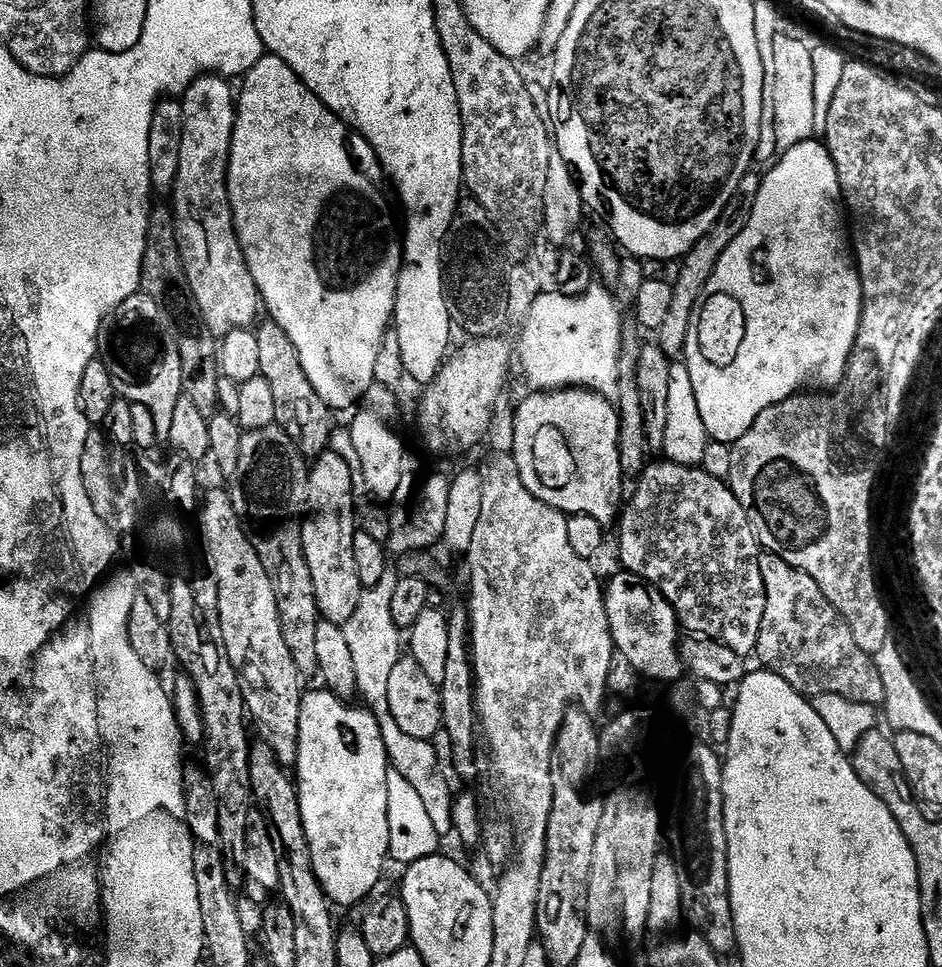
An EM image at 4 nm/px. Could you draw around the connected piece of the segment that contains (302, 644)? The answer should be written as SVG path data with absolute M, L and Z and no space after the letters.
M275 424L244 433L238 470L234 470L230 477L234 510L238 510L246 538L250 538L266 574L270 574L274 598L278 602L282 638L286 638L286 650L290 650L296 671L301 674L315 673L318 669L314 633L322 618L314 598L314 578L310 578L310 566L306 562L302 542L302 517L309 507L309 471L305 457L291 442L289 435Z

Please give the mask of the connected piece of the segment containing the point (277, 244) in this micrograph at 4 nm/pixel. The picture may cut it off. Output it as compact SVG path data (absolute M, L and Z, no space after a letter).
M265 54L259 62L243 77L244 89L239 89L236 106L236 125L230 146L230 162L228 163L228 197L232 207L232 217L236 227L236 237L242 246L242 254L246 258L246 266L254 278L260 291L262 308L265 313L294 342L294 350L298 350L298 358L302 358L302 370L306 370L306 378L310 378L310 386L318 390L318 398L326 402L333 410L339 408L355 409L364 395L375 385L374 362L377 361L383 336L386 334L396 315L396 295L398 294L398 278L404 268L404 237L398 223L398 212L392 209L388 201L390 184L386 179L384 168L376 151L364 136L352 131L343 120L335 116L319 98L282 62L282 58Z

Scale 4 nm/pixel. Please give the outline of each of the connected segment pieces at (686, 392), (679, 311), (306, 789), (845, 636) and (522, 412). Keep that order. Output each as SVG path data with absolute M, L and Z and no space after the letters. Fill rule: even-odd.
M683 363L672 365L672 381L670 382L669 421L666 427L665 457L674 464L689 466L702 465L705 472L714 478L727 481L730 474L730 458L732 449L727 444L710 443L705 423L698 411L697 399L694 398L694 386L690 381L690 370ZM708 444L710 445L708 448ZM704 460L704 461L703 461Z
M739 199L730 201L724 215L718 218L718 222L714 222L714 226L708 231L707 236L703 236L679 261L680 273L677 274L676 280L674 279L672 284L670 311L666 314L666 319L663 320L662 326L658 330L658 336L660 336L658 345L671 358L683 357L692 325L692 313L696 311L696 304L704 293L706 282L710 282L710 278L714 274L722 254L726 254L730 242L734 242L734 238L738 238L738 234L742 234L742 230L746 230L746 222L750 222L750 211L742 210L740 212L740 203Z
M327 690L319 691L305 691L300 698L294 783L300 799L302 826L306 830L310 858L314 862L314 874L329 901L348 902L362 897L369 890L380 870L380 859L386 856L386 778L390 771L390 761L378 722L367 707L351 708L347 699Z
M761 551L760 565L762 566L762 582L766 586L766 614L762 614L762 630L758 634L758 646L754 653L755 659L760 659L765 669L770 672L776 672L786 682L790 682L790 686L794 686L794 690L799 692L801 696L809 698L821 696L822 694L842 694L842 698L850 698L854 702L862 702L873 706L883 705L884 692L882 686L881 675L875 668L873 657L866 654L866 650L862 650L862 646L858 646L858 642L854 642L854 634L850 630L850 626L844 621L842 615L837 608L829 602L826 594L822 594L822 590L818 586L818 582L814 582L814 578L810 578L810 574L806 574L802 570L798 570L794 566L790 566L782 558L778 558L774 552Z
M587 388L536 390L528 395L532 396L526 397L516 412L510 447L526 490L569 517L589 515L603 526L615 525L626 496L626 474L618 454L617 405Z

